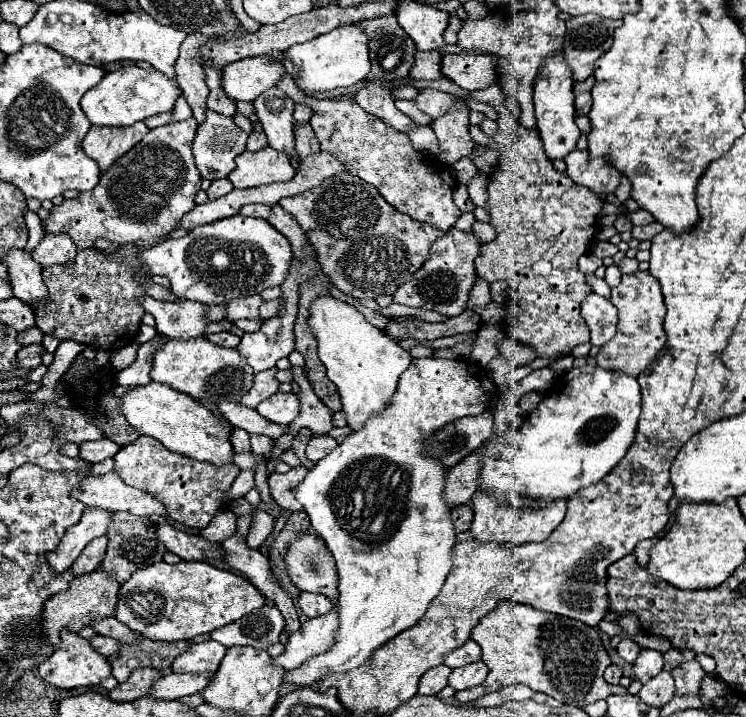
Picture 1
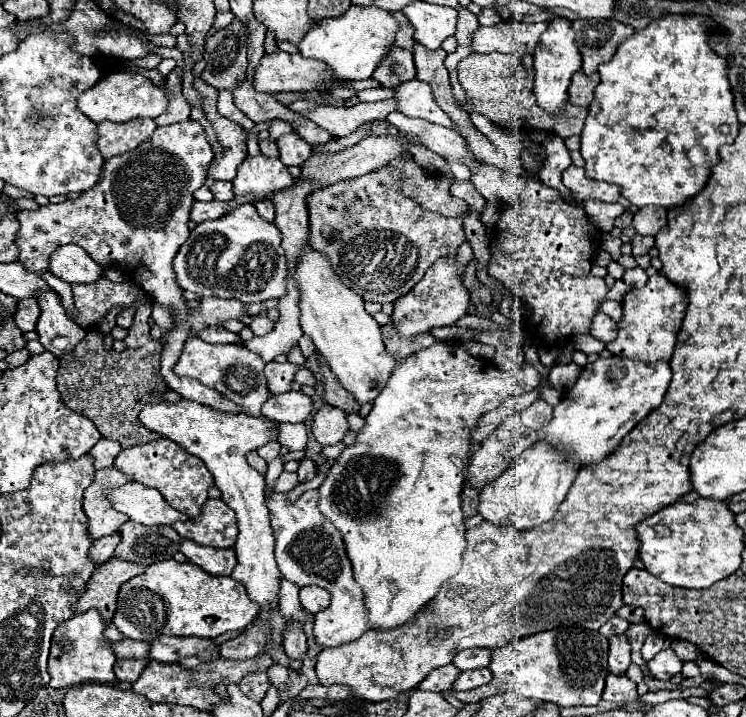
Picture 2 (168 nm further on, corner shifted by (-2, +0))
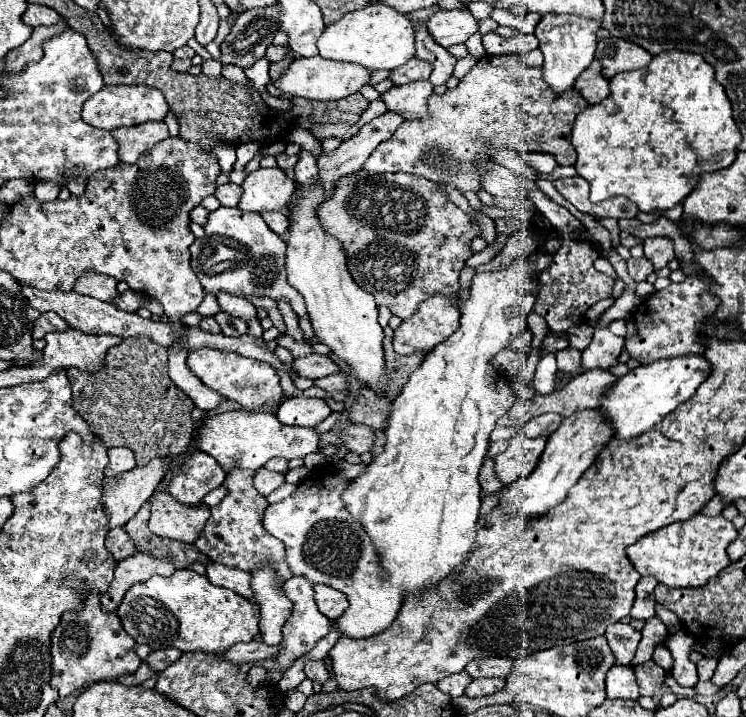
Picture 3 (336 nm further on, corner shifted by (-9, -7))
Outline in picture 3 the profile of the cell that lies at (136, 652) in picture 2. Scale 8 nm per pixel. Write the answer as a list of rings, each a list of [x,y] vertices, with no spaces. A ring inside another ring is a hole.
[[[166,648],[166,650],[154,650],[148,654],[148,658],[144,660],[154,672],[164,670],[170,662],[176,662],[182,656],[182,652],[174,650],[174,648]]]

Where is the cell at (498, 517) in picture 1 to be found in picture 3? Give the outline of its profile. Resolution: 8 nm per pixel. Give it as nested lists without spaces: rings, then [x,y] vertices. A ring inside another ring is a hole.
[[[584,410],[574,416],[568,416],[562,420],[558,432],[546,440],[546,448],[534,468],[526,478],[516,480],[514,484],[506,486],[500,492],[498,506],[506,516],[528,516],[536,518],[552,510],[554,506],[562,504],[568,496],[568,490],[582,478],[582,474],[594,464],[598,452],[606,448],[610,442],[612,428],[610,424],[596,412],[596,410]]]

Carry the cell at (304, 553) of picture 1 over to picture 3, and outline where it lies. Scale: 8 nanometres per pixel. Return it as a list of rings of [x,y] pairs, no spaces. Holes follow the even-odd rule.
[[[324,472],[324,474],[310,474],[304,484],[298,486],[298,490],[284,498],[278,504],[270,504],[264,512],[264,528],[278,540],[284,542],[286,546],[286,564],[294,576],[304,576],[312,584],[326,584],[342,594],[348,596],[350,606],[346,612],[334,620],[334,628],[340,632],[340,636],[346,638],[370,638],[378,632],[384,632],[396,618],[398,610],[402,608],[402,598],[398,596],[398,590],[392,588],[384,580],[384,570],[378,564],[376,550],[366,536],[364,528],[346,512],[340,494],[346,490],[348,480],[338,478],[334,472]]]

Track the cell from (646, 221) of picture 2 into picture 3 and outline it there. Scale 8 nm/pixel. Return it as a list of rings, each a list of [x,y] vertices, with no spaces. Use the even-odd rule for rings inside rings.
[[[654,236],[644,240],[644,254],[654,264],[656,270],[664,268],[670,260],[674,260],[674,242],[668,236]]]

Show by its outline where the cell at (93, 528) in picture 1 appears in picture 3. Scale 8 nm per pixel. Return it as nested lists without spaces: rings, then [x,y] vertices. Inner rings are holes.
[[[162,458],[152,460],[144,468],[132,468],[120,476],[104,478],[104,496],[102,506],[108,514],[108,528],[124,526],[140,506],[154,494],[166,470],[166,462]]]

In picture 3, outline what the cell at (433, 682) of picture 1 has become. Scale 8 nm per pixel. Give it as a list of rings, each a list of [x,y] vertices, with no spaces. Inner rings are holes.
[[[460,672],[460,674],[452,674],[452,676],[446,676],[446,678],[438,680],[436,688],[442,690],[444,694],[448,694],[448,696],[462,696],[464,688],[470,682],[472,682],[472,678],[466,672]]]

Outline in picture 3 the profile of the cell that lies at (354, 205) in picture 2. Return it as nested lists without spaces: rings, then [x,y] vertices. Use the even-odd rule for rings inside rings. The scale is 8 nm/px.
[[[404,172],[378,174],[368,178],[360,178],[358,174],[344,176],[332,200],[326,200],[318,206],[318,218],[322,228],[342,242],[342,248],[348,256],[348,270],[354,282],[370,292],[378,306],[390,308],[390,312],[400,318],[412,316],[418,304],[424,302],[430,294],[458,292],[458,274],[464,268],[464,262],[474,254],[470,250],[470,242],[480,236],[478,222],[448,202],[434,182]]]

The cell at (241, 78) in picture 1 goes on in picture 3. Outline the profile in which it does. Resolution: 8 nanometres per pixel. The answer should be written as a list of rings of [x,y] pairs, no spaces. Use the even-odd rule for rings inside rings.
[[[320,56],[314,58],[296,58],[288,70],[274,82],[278,90],[282,90],[288,98],[302,96],[310,100],[340,100],[346,98],[354,92],[358,92],[364,84],[368,84],[370,74],[366,68],[350,62],[332,62],[332,60],[322,60]]]

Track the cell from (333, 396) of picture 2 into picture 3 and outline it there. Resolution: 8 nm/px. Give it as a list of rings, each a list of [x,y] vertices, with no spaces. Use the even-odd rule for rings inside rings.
[[[362,388],[352,406],[348,408],[348,420],[366,424],[374,430],[384,428],[384,420],[388,416],[388,400],[372,392],[370,388]]]

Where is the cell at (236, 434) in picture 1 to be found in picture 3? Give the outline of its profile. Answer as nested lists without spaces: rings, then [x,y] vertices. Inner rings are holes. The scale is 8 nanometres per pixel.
[[[260,468],[254,476],[254,488],[262,496],[268,496],[272,490],[276,490],[282,484],[284,484],[284,474],[280,474],[280,472],[270,472],[266,468]]]

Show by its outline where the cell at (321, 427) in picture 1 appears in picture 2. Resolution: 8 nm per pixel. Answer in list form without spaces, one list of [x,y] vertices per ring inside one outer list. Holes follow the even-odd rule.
[[[325,405],[317,415],[315,415],[315,423],[313,423],[313,435],[321,445],[335,445],[341,443],[343,437],[349,431],[349,423],[347,423],[347,413]]]

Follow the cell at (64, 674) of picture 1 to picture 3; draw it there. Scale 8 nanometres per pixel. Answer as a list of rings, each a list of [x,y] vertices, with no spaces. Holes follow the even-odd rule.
[[[90,594],[82,612],[64,612],[62,622],[52,634],[52,688],[64,698],[94,682],[112,682],[124,674],[132,674],[142,662],[134,652],[134,644],[136,642],[122,632],[116,612],[102,612],[98,594]]]

